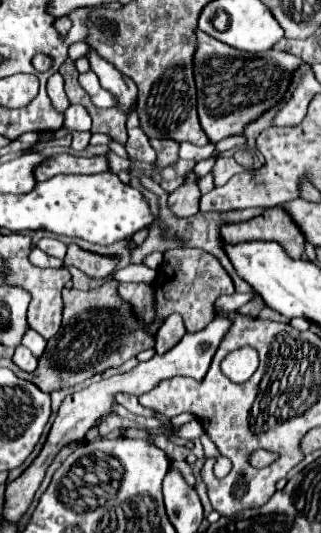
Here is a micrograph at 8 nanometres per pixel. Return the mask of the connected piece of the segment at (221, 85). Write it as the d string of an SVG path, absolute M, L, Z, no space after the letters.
M197 30L197 42L199 50L195 58L195 82L199 92L199 122L211 144L243 134L247 124L257 120L269 108L277 106L289 90L293 74L305 66L301 58L279 50L267 50L261 54L233 50L231 46L209 38L201 30Z

